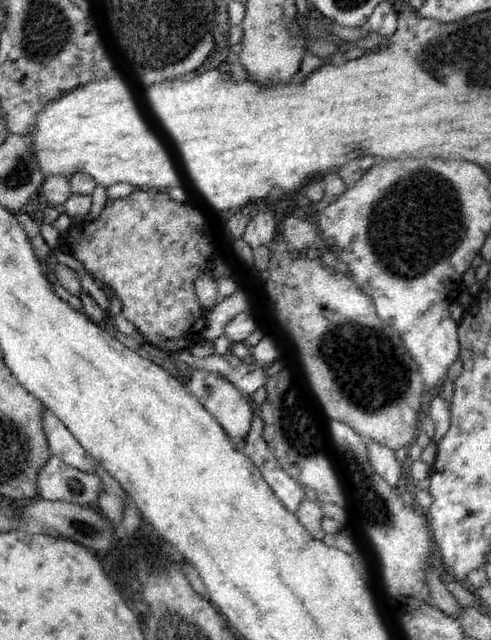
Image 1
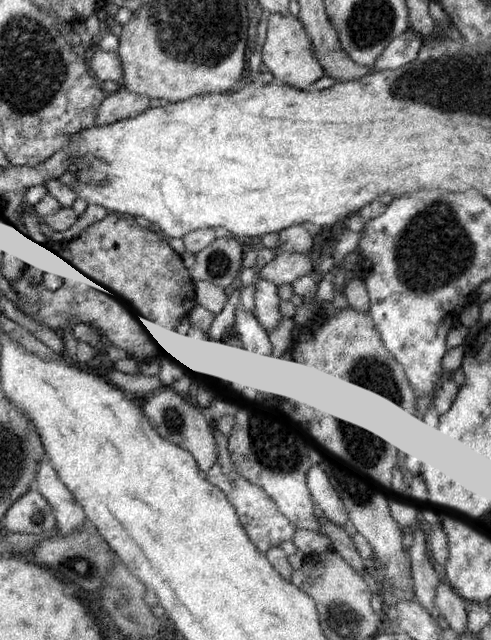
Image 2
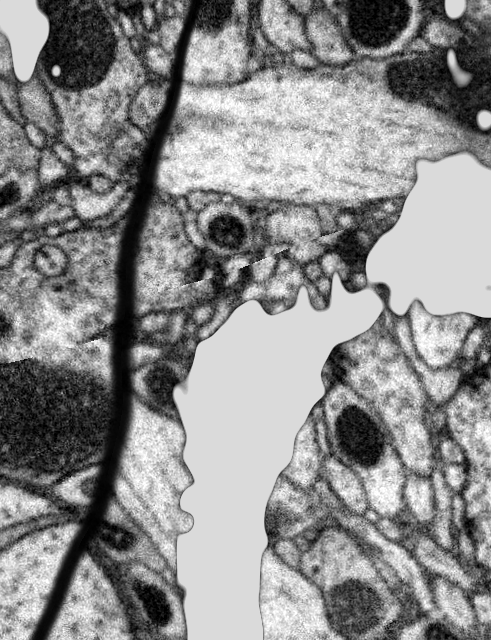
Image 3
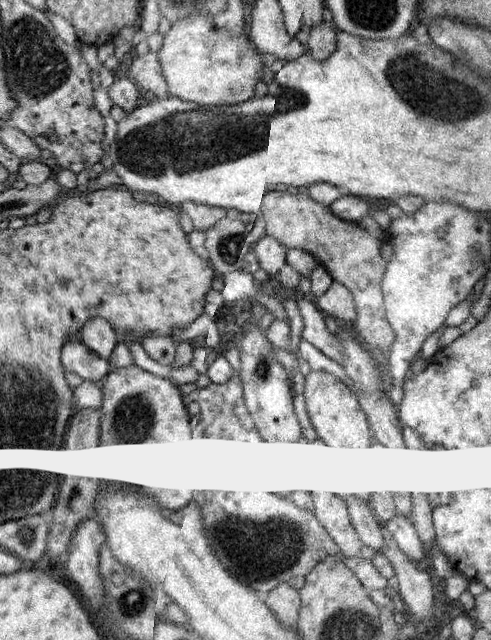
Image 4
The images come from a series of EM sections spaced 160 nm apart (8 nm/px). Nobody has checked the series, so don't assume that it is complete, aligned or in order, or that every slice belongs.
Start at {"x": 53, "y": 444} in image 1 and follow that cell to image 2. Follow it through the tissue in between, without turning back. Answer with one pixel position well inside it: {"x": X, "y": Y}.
{"x": 71, "y": 518}

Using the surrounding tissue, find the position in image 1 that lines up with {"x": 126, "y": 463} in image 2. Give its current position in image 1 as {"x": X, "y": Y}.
{"x": 154, "y": 433}

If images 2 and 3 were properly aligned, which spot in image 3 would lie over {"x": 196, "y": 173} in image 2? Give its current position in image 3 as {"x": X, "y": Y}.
{"x": 198, "y": 147}

